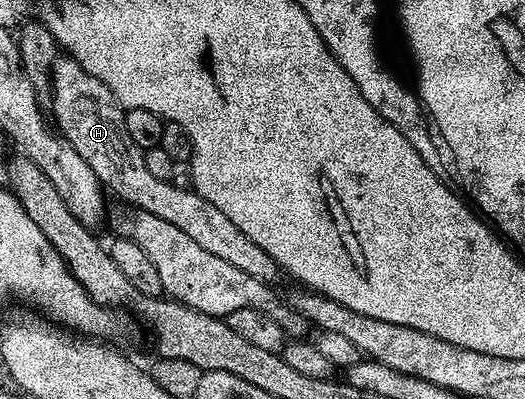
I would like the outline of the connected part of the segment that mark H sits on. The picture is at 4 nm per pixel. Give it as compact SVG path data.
M60 54L55 57L55 64L51 67L51 112L54 127L60 136L64 136L89 162L93 174L97 174L100 184L108 193L111 192L124 204L132 204L134 208L149 210L149 214L157 214L157 218L165 218L172 226L193 242L198 242L208 254L214 254L224 262L237 266L237 270L245 270L245 274L253 274L253 278L274 281L277 265L265 250L256 242L254 236L241 234L221 210L213 202L201 198L198 191L190 187L178 188L171 180L156 178L145 167L144 149L138 148L129 138L129 130L125 130L124 109L115 95L89 70L82 68L70 54Z

